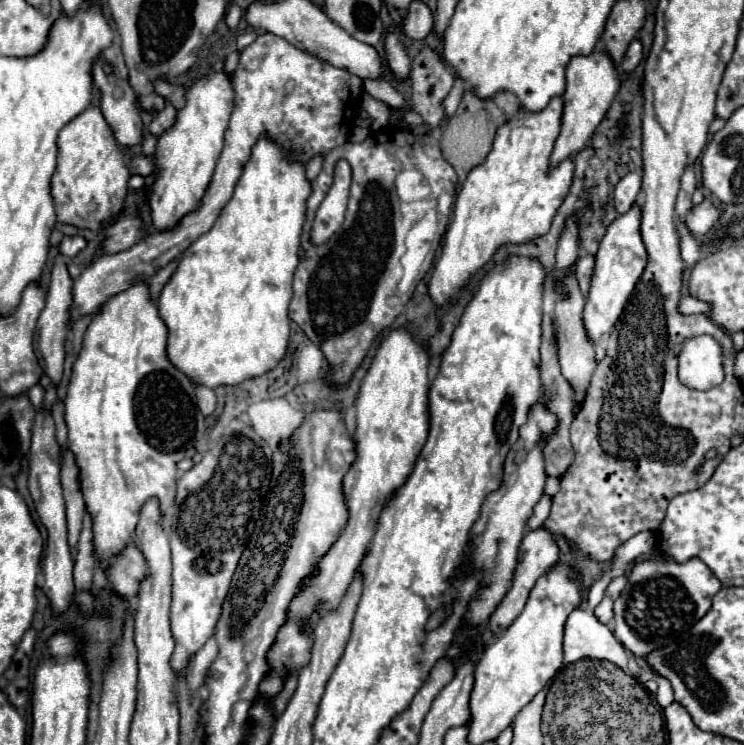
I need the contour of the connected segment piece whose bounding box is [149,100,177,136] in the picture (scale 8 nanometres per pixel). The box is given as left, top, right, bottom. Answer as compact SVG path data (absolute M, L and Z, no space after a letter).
M165 100L165 108L159 110L157 116L153 118L153 122L149 124L149 132L153 132L155 136L159 136L161 132L167 132L175 122L175 114L177 114L175 106L169 100Z

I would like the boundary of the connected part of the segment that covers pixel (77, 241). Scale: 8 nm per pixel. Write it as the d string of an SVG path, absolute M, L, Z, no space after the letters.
M65 236L65 238L61 240L61 244L59 244L59 252L61 252L63 256L73 258L73 256L77 256L81 250L85 250L85 246L87 246L87 240L85 240L83 236Z

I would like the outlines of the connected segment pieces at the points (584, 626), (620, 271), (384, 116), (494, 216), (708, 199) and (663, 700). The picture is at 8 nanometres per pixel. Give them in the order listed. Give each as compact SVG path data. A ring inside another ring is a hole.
M573 610L565 622L563 638L565 666L582 658L609 660L619 668L627 670L627 654L623 644L613 636L613 632L601 624L593 610Z
M637 204L631 206L629 212L621 214L619 218L615 218L601 244L599 244L599 252L595 256L595 272L593 272L593 280L591 280L591 290L585 302L585 312L583 312L583 320L585 320L585 328L591 340L599 340L605 332L609 332L615 322L619 320L637 280L641 278L645 266L647 266L647 250L643 246L641 240L641 208Z
M363 92L363 108L367 110L369 116L373 116L373 130L379 130L383 126L387 126L387 120L389 120L389 114L391 114L391 106L383 100L377 100L373 96L369 96L367 92Z
M555 96L545 110L527 112L519 108L515 118L499 126L493 150L481 166L471 170L457 196L453 222L445 234L443 254L437 260L429 282L429 294L435 304L447 306L467 284L469 276L485 266L501 244L535 240L549 230L557 208L569 192L575 172L573 158L565 158L557 166L549 164L553 144L561 132L561 116L563 100Z
M707 194L699 206L695 206L687 212L685 226L689 228L689 232L693 236L705 236L713 228L713 222L717 220L717 216L719 216L719 210L717 210L715 198L711 194Z
M657 676L657 684L659 684L657 704L659 704L661 708L665 708L665 706L669 706L669 704L673 702L673 690L671 690L671 684L669 684L665 678L661 678L661 676Z

